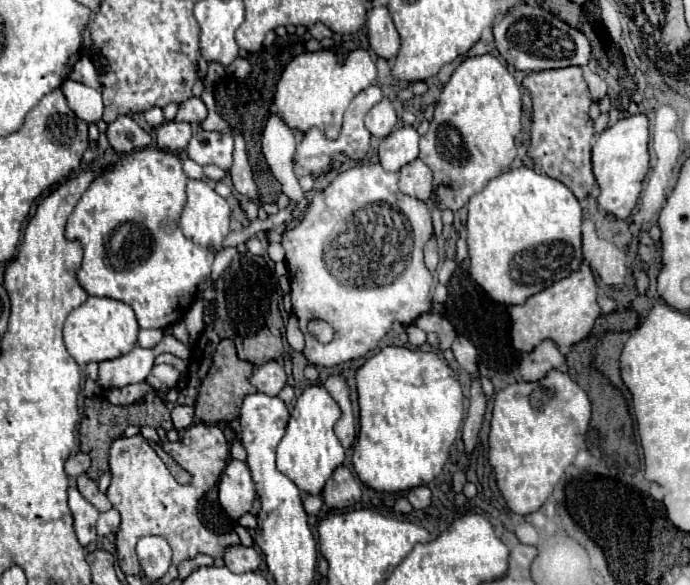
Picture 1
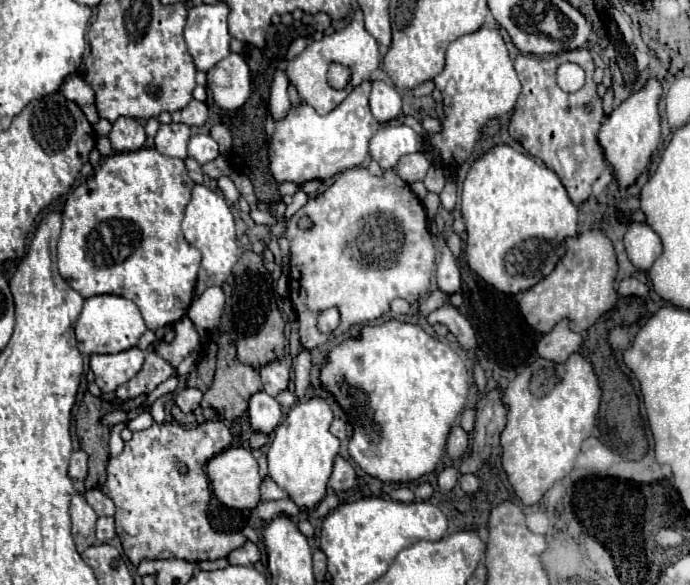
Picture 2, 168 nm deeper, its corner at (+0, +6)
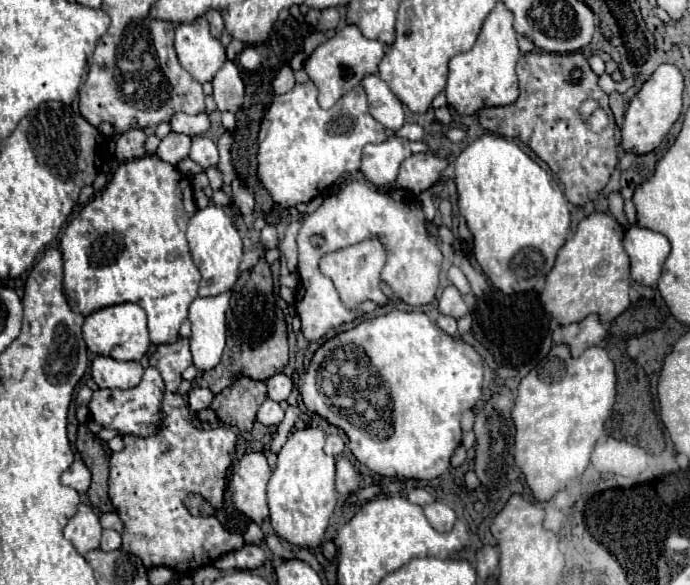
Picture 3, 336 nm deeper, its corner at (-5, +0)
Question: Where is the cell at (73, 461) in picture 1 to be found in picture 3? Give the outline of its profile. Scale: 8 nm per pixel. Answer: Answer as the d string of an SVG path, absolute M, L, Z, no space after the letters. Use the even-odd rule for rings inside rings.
M77 459L77 461L73 461L73 465L61 475L61 483L67 485L67 487L77 489L79 493L85 493L85 491L89 489L89 485L91 485L91 471L87 469L87 465L85 465L81 459Z

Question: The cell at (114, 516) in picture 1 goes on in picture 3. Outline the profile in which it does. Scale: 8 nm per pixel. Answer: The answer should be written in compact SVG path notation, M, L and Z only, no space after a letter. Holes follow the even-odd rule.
M103 529L103 537L101 537L101 549L103 551L113 551L121 547L121 533L111 531L111 529Z

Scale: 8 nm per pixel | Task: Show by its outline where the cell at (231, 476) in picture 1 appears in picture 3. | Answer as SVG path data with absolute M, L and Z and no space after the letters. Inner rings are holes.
M247 453L231 473L231 491L235 507L251 521L261 525L269 515L267 481L271 469L263 453Z

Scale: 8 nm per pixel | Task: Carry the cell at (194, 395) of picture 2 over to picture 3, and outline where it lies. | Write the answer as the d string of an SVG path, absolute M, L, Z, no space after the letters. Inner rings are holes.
M193 387L189 391L189 409L191 411L201 411L201 409L207 409L213 401L213 393L209 389L203 389L203 387Z

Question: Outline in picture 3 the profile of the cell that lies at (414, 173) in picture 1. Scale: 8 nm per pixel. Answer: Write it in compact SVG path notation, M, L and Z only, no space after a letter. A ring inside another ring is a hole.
M415 153L401 163L397 185L419 195L421 191L433 187L441 171L449 165L447 157L435 157L433 153Z

